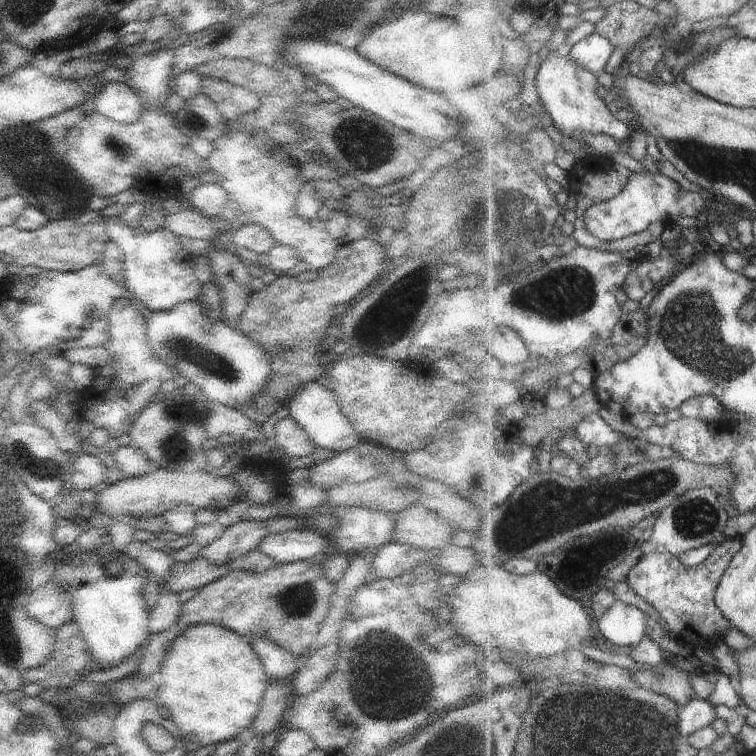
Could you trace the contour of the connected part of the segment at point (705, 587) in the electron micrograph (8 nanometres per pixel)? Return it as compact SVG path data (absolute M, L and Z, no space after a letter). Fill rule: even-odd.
M743 536L722 538L716 550L698 566L688 567L679 556L654 552L645 555L630 572L627 583L635 593L654 606L666 621L669 632L678 641L697 651L710 651L724 642L734 624L723 614L717 604L717 593L730 564L742 551Z

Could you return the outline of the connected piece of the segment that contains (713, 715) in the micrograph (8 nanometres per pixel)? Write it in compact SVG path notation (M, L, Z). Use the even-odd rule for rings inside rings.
M694 698L680 709L678 731L686 738L698 730L712 725L717 718L717 706L708 700Z

